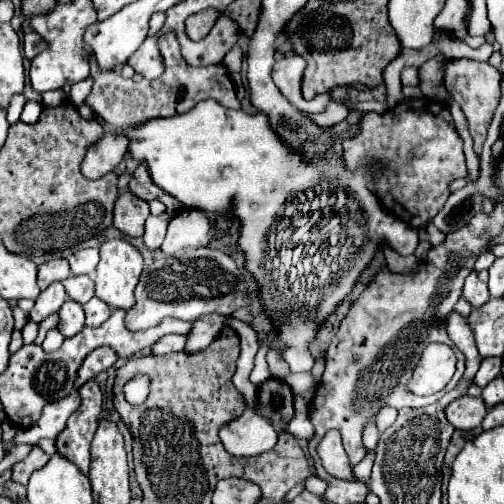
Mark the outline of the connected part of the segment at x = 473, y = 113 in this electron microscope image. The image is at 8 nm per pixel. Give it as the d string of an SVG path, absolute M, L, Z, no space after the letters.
M451 59L445 65L445 89L451 93L451 97L461 105L467 121L469 121L469 131L475 141L475 153L481 153L487 125L491 121L491 113L495 111L495 105L499 101L499 81L501 73L493 69L489 63L481 61L471 61L471 59Z

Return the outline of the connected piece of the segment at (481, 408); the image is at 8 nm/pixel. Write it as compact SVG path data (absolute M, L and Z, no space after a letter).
M463 395L459 399L455 399L447 409L445 409L445 417L447 421L461 431L471 431L475 427L481 425L483 417L487 413L487 407L483 403L483 399L477 397L469 397Z

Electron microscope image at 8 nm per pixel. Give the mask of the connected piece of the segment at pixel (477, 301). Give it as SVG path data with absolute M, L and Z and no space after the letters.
M471 273L471 275L465 279L463 299L467 299L467 301L471 303L471 307L481 307L481 305L485 305L485 303L489 301L487 285L477 279L477 273Z

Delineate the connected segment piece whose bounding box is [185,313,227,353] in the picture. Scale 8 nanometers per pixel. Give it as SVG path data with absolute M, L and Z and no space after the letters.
M207 315L201 317L199 321L195 321L195 329L189 333L189 341L187 341L187 353L199 353L199 349L205 349L207 345L211 345L211 341L223 331L227 321L227 315Z

